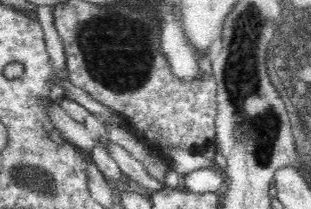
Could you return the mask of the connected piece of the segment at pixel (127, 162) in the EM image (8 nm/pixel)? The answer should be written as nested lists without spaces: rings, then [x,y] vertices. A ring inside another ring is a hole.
[[[109,140],[105,144],[105,151],[111,153],[111,159],[118,164],[118,171],[125,173],[129,180],[135,180],[141,187],[147,188],[149,192],[159,192],[159,190],[166,190],[167,186],[165,183],[157,181],[149,172],[143,163],[135,159],[131,153],[125,151],[117,143]]]

